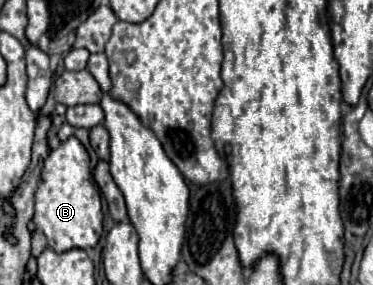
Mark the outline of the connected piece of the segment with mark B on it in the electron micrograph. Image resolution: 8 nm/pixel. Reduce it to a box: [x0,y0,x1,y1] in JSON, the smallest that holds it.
[33,136,101,252]

